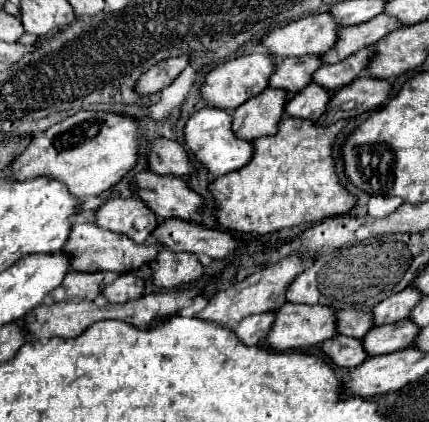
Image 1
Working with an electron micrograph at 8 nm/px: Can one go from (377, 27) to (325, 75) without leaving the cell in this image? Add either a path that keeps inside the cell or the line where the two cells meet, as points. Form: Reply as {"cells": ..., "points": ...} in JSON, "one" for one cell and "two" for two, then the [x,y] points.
{"cells":"two","points":[[323,65],[337,64],[364,48],[374,46]]}

